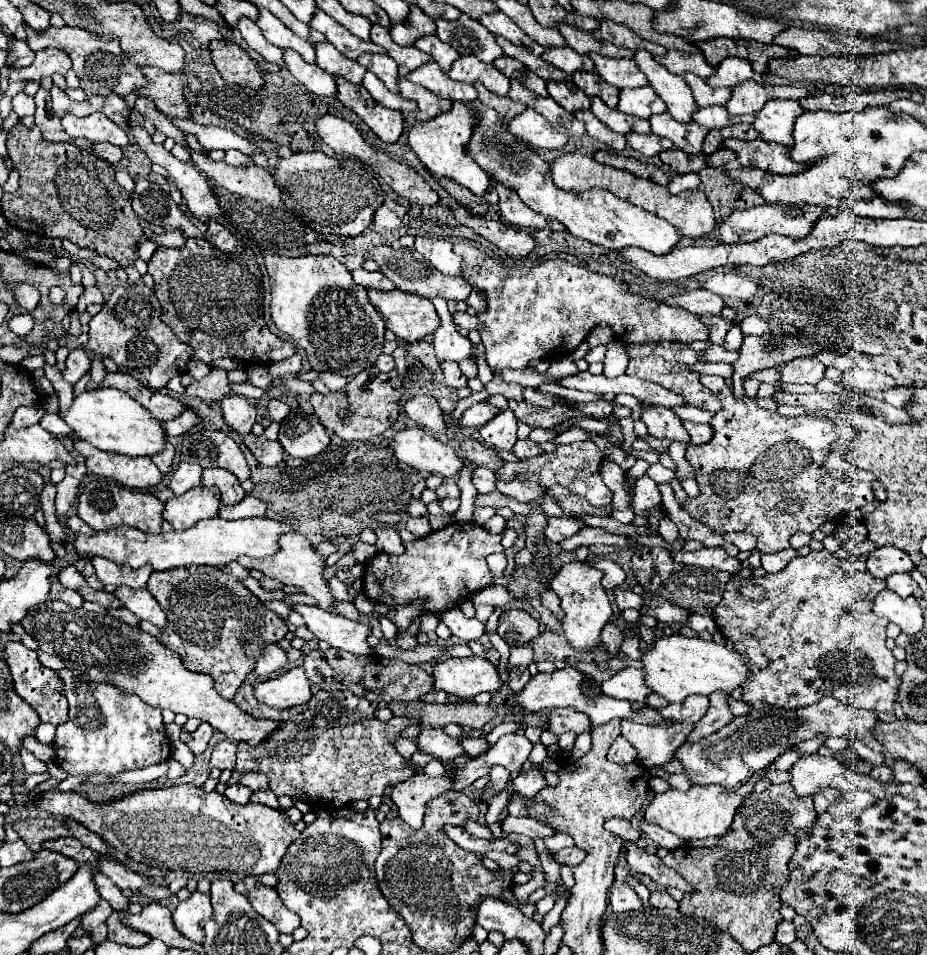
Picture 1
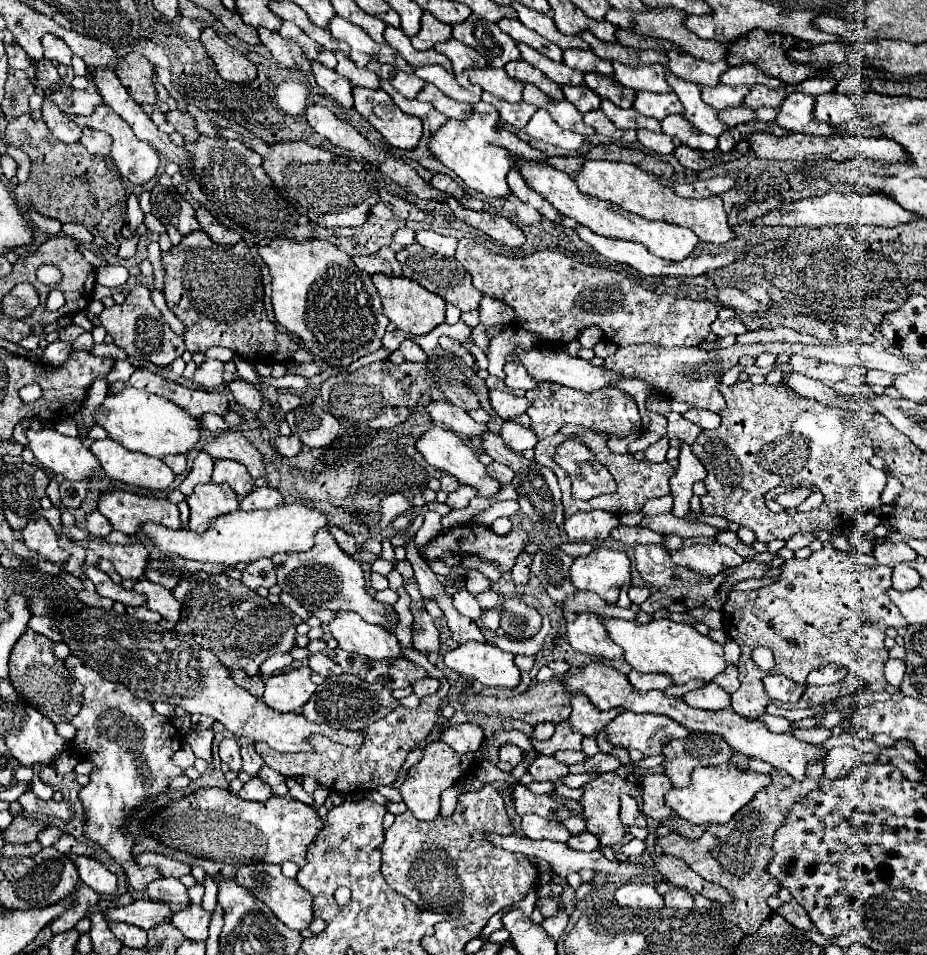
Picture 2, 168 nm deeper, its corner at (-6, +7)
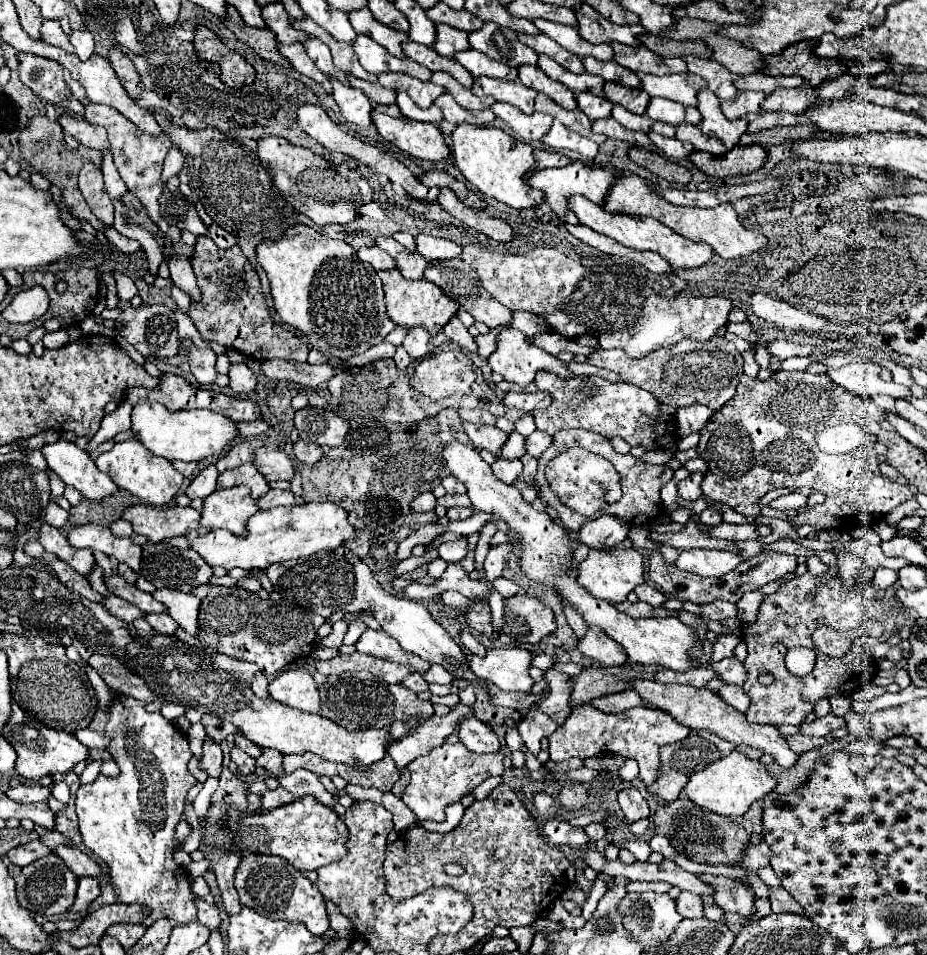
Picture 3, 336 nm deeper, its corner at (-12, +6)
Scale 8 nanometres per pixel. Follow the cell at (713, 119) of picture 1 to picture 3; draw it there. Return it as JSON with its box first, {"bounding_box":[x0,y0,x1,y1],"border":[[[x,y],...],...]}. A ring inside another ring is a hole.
{"bounding_box":[747,111,799,133],"border":[[[773,111],[773,113],[761,113],[761,115],[749,115],[749,129],[747,133],[757,133],[763,129],[771,129],[771,127],[779,127],[779,125],[797,125],[799,117],[791,115],[791,113],[783,113],[783,111]]]}

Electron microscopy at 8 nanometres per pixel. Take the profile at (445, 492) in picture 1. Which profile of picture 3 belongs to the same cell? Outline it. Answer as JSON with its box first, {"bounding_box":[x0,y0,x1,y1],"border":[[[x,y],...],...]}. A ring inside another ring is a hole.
{"bounding_box":[443,475,467,495],"border":[[[449,475],[449,477],[445,477],[445,479],[443,479],[443,487],[447,489],[447,493],[457,493],[457,495],[467,493],[465,485],[463,485],[459,479],[455,479],[453,475]]]}

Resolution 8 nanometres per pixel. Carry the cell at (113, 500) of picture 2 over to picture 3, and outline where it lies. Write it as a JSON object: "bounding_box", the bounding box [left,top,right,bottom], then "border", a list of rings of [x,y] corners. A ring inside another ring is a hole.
{"bounding_box":[123,505,201,543],"border":[[[133,505],[123,513],[123,519],[133,525],[133,531],[137,535],[143,535],[155,543],[181,537],[189,531],[201,531],[201,515],[193,507],[159,509],[149,505]]]}

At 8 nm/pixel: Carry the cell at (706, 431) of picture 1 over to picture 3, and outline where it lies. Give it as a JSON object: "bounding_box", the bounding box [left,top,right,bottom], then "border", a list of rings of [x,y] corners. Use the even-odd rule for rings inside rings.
{"bounding_box":[677,405,713,437],"border":[[[689,405],[689,407],[679,407],[677,409],[677,427],[679,427],[679,435],[685,437],[687,433],[693,431],[701,431],[707,421],[711,419],[713,411],[705,405]]]}

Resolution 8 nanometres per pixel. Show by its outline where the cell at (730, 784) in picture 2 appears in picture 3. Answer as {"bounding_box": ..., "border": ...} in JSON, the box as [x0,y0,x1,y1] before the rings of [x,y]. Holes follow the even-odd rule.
{"bounding_box":[683,751,777,817],"border":[[[731,751],[727,757],[711,763],[703,771],[695,773],[689,779],[683,793],[699,807],[705,807],[705,809],[719,813],[719,815],[733,815],[735,817],[735,815],[745,815],[753,801],[759,801],[761,797],[771,793],[775,789],[775,783],[777,781],[767,773],[767,769],[761,761],[749,759],[741,751]]]}

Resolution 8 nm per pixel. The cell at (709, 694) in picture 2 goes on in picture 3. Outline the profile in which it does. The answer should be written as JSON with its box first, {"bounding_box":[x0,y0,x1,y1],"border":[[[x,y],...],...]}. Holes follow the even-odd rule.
{"bounding_box":[719,685,751,713],"border":[[[723,685],[721,689],[719,689],[719,697],[725,701],[725,703],[729,703],[731,707],[735,707],[737,711],[741,711],[741,713],[745,713],[747,709],[749,709],[749,705],[751,705],[751,701],[749,701],[749,695],[743,691],[743,687],[739,687],[739,685]]]}

